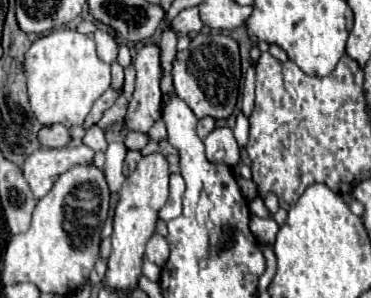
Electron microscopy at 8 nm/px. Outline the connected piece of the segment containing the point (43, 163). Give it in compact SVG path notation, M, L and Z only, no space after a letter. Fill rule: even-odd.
M87 145L63 147L63 149L37 149L25 159L23 175L31 185L35 199L47 195L55 183L55 179L79 163L91 163L93 149Z

